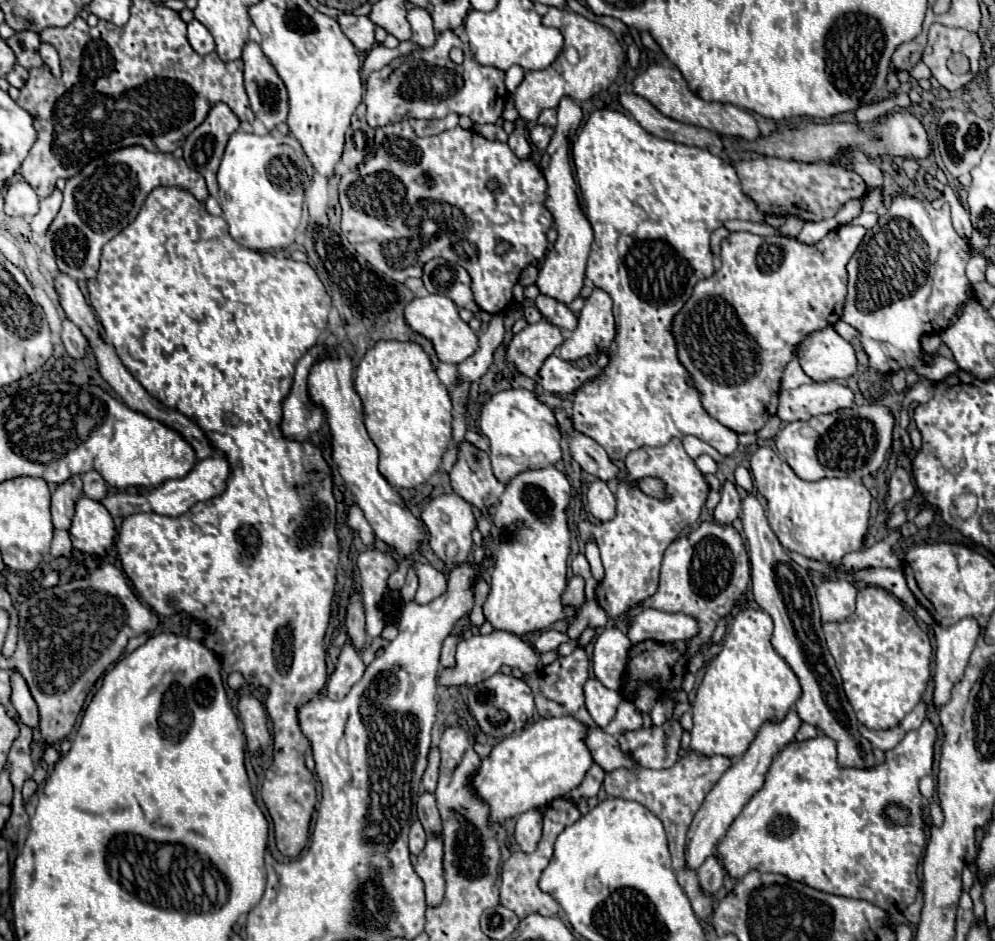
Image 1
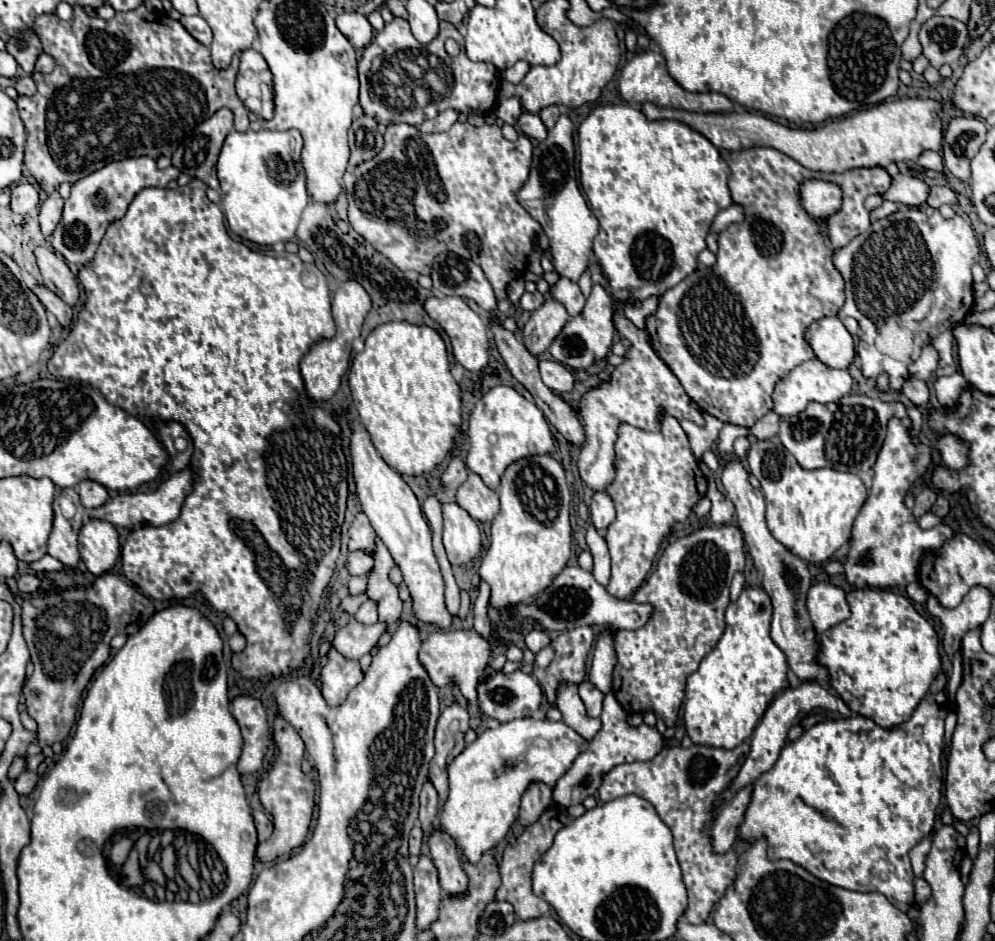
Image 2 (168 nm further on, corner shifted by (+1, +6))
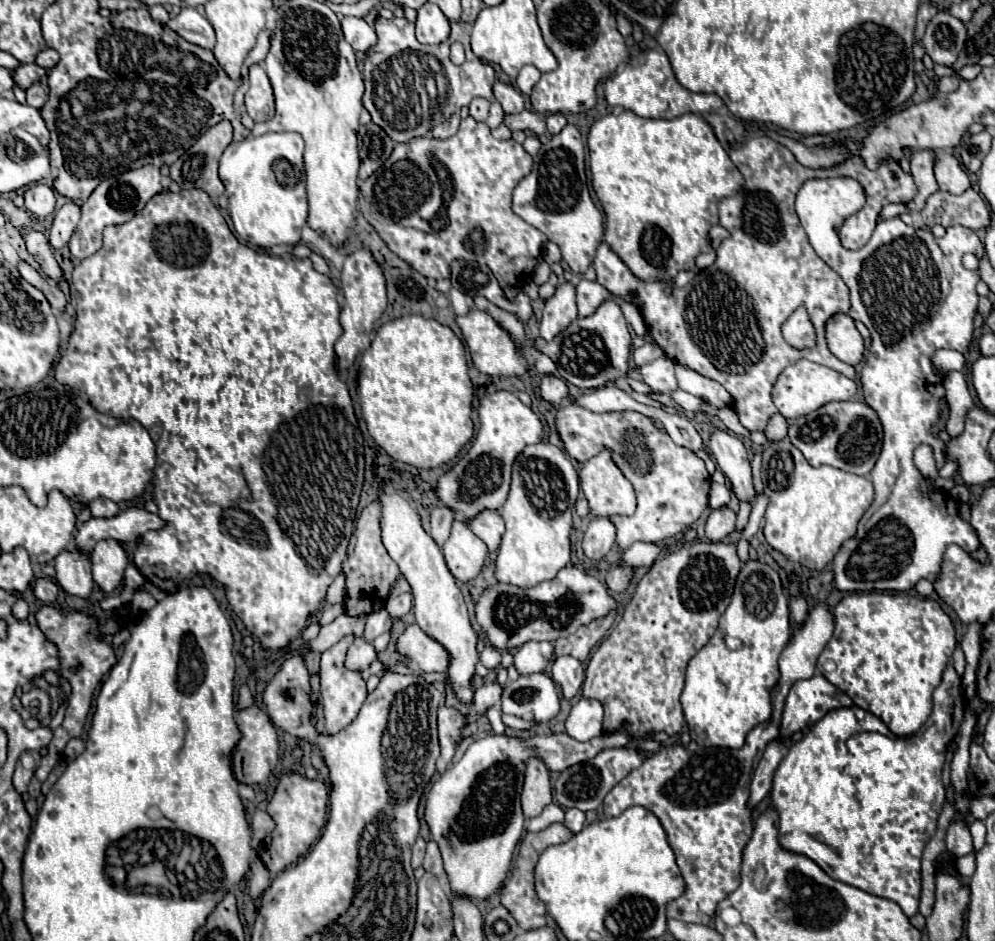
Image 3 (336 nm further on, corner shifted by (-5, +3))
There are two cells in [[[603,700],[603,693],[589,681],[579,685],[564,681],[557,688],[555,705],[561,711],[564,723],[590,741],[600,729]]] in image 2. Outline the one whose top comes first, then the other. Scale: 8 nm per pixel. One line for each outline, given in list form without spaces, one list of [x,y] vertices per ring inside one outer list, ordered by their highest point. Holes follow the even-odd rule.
[[[564,681],[557,688],[555,705],[563,715],[563,721],[590,741],[600,729],[599,718],[589,718],[585,711],[585,705],[579,698],[578,685],[573,682]]]
[[[582,681],[578,685],[579,698],[585,705],[585,711],[589,718],[599,718],[602,712],[603,693],[601,693],[591,682]]]

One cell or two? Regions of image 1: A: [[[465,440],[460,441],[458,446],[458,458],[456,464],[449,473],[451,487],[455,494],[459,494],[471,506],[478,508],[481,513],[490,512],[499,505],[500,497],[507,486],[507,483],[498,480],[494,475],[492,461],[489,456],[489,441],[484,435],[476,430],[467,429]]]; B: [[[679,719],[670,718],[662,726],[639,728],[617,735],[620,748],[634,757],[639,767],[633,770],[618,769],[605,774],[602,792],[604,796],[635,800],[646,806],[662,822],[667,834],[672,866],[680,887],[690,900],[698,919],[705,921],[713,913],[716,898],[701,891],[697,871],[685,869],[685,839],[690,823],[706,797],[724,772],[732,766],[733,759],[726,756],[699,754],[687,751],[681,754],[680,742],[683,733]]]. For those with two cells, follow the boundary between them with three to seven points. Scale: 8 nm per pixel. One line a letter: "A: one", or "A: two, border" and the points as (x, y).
A: two, border (465, 439), (482, 450), (488, 451)
B: two, border (680, 753), (678, 759), (670, 767), (663, 769), (639, 767)

